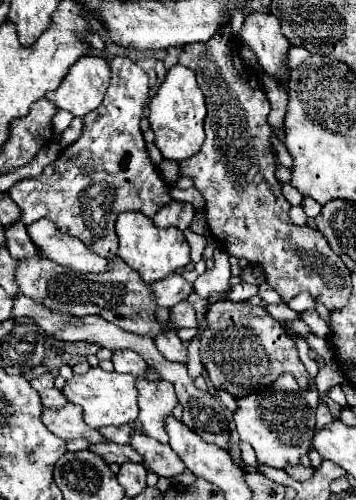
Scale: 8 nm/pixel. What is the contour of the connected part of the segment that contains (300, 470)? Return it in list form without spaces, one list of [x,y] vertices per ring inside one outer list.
[[[298,464],[298,466],[288,466],[286,472],[288,472],[292,478],[300,480],[300,482],[310,480],[310,478],[314,476],[314,470],[312,470],[312,468],[306,468],[306,466],[300,466],[300,464]]]

